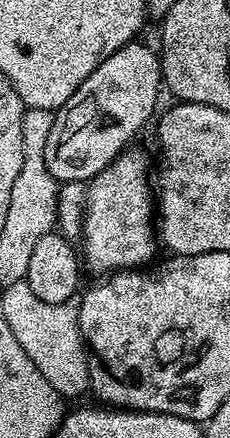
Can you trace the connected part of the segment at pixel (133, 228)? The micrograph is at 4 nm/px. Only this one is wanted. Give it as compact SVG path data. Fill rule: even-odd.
M125 150L116 157L114 162L106 166L86 188L84 202L84 227L82 241L82 260L88 264L96 274L111 274L121 270L140 270L153 263L152 255L158 248L158 232L154 227L154 188L150 183L150 160L144 152Z

